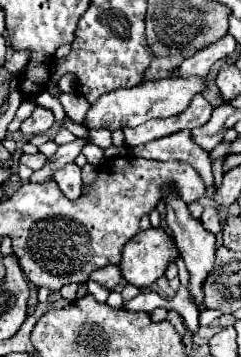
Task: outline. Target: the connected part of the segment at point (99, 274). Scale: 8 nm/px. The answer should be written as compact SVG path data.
M106 265L106 267L98 269L98 271L94 271L94 273L90 275L90 279L98 281L100 285L104 285L106 289L112 291L114 285L120 283L120 279L122 279L122 271L120 271L118 265Z

